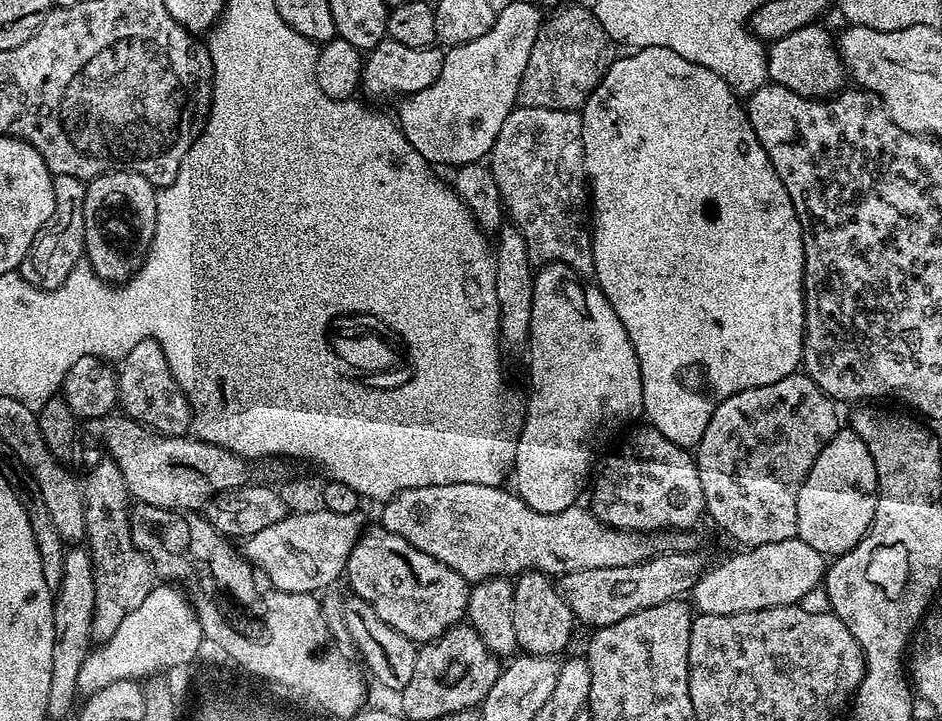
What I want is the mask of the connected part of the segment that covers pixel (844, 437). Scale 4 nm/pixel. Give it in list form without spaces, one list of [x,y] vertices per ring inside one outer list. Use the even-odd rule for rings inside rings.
[[[841,430],[837,432],[835,438],[830,441],[822,450],[822,454],[818,454],[818,458],[814,462],[814,466],[810,470],[810,474],[806,478],[806,482],[802,486],[802,490],[798,494],[798,530],[797,537],[806,542],[806,546],[810,546],[814,550],[821,552],[826,558],[839,558],[845,552],[852,551],[861,540],[868,534],[868,529],[872,527],[872,519],[876,513],[876,471],[874,470],[874,458],[870,458],[870,450],[862,442],[862,438],[858,438],[856,433],[851,430]]]

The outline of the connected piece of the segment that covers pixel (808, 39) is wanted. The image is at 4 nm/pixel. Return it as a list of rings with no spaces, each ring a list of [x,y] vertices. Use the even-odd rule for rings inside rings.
[[[812,23],[786,34],[771,45],[773,48],[766,54],[768,79],[771,83],[809,98],[832,98],[845,87],[846,64],[842,53],[834,36],[820,26],[819,23]]]

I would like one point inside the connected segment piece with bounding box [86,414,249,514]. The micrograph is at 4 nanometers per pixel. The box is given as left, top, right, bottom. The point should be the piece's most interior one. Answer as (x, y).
(173, 472)

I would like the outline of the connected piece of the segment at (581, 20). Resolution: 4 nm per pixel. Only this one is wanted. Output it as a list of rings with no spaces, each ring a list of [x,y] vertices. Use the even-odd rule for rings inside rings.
[[[570,8],[550,20],[545,19],[540,26],[540,33],[534,42],[534,50],[530,50],[530,59],[526,61],[526,70],[520,83],[519,107],[549,108],[559,112],[571,112],[583,109],[594,89],[600,85],[608,72],[608,65],[614,59],[613,41],[609,40],[606,30],[596,20],[591,11],[584,8]]]

